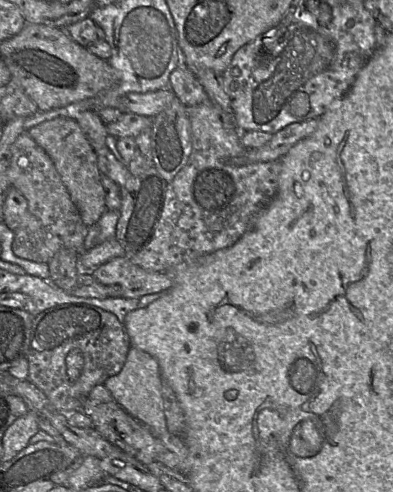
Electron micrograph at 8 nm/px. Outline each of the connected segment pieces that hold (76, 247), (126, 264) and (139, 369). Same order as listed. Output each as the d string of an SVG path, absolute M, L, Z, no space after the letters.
M27 131L20 134L11 146L7 175L11 187L17 189L28 204L19 227L14 231L13 253L19 258L46 264L63 248L80 255L85 250L88 227L83 223L51 158Z
M125 255L109 260L91 274L104 285L119 286L123 298L163 293L172 286L172 279L167 273L144 270Z
M131 346L121 371L114 376L109 377L103 385L110 391L116 403L135 419L147 426L155 435L163 434L168 431L162 397L162 377L160 368L157 360L150 354Z

